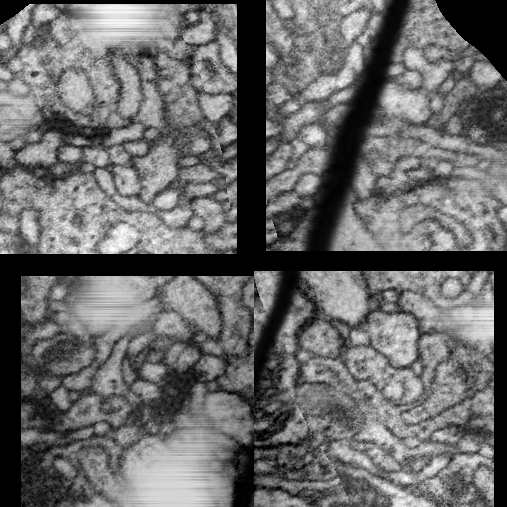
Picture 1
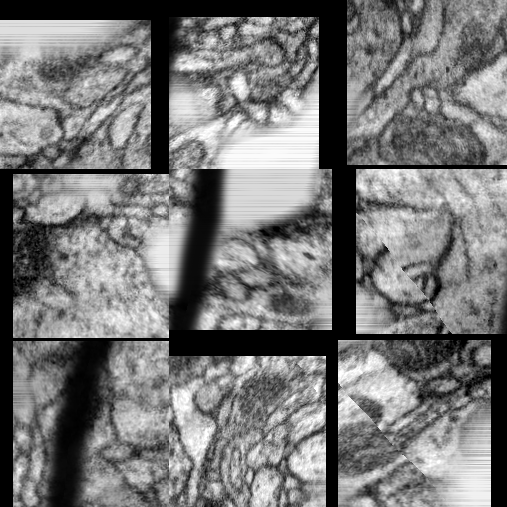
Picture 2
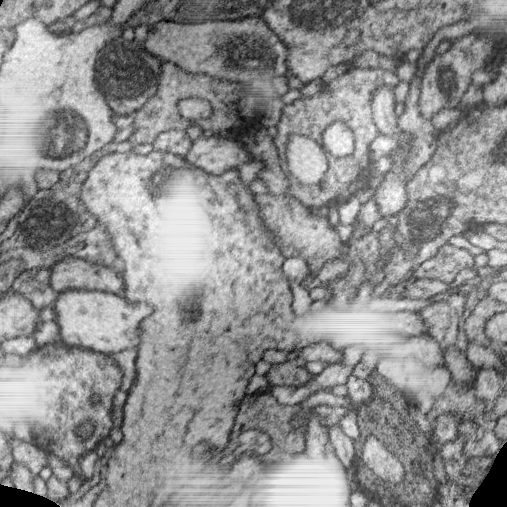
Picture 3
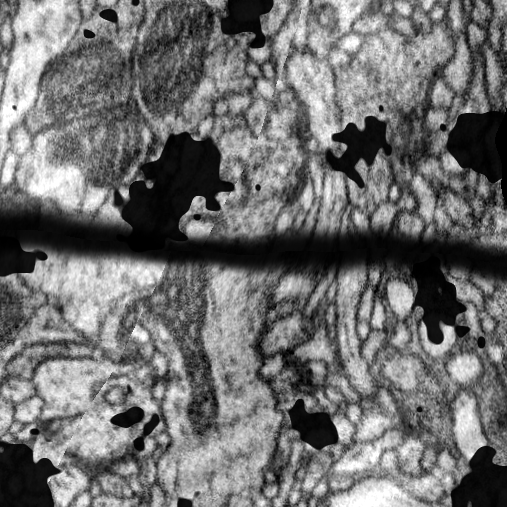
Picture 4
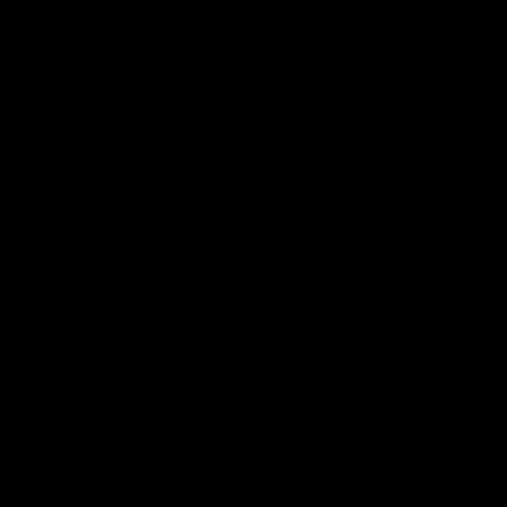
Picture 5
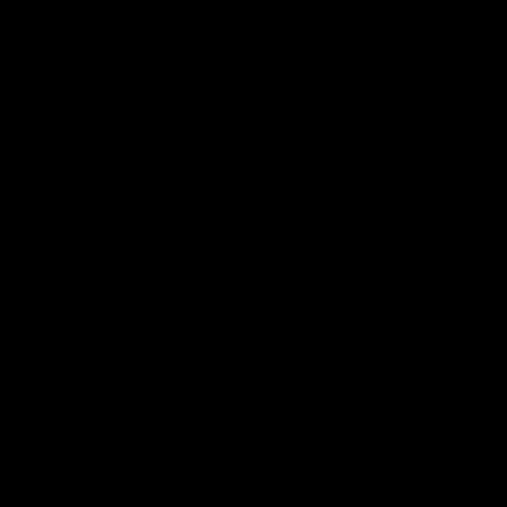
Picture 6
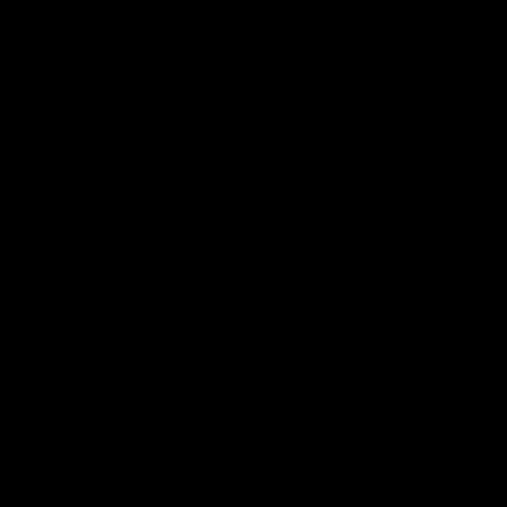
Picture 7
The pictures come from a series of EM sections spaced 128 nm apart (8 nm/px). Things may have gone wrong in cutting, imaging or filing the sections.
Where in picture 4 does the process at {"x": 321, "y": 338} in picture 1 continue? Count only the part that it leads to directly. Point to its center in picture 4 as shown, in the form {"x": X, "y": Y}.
{"x": 21, "y": 368}

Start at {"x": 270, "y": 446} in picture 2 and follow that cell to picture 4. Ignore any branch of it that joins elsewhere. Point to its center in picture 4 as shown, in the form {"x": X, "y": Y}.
{"x": 14, "y": 391}

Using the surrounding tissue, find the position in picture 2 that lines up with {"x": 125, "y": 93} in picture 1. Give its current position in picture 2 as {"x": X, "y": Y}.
{"x": 326, "y": 289}

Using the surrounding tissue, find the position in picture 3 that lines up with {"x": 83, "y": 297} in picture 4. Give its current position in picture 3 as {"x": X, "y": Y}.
{"x": 131, "y": 239}

